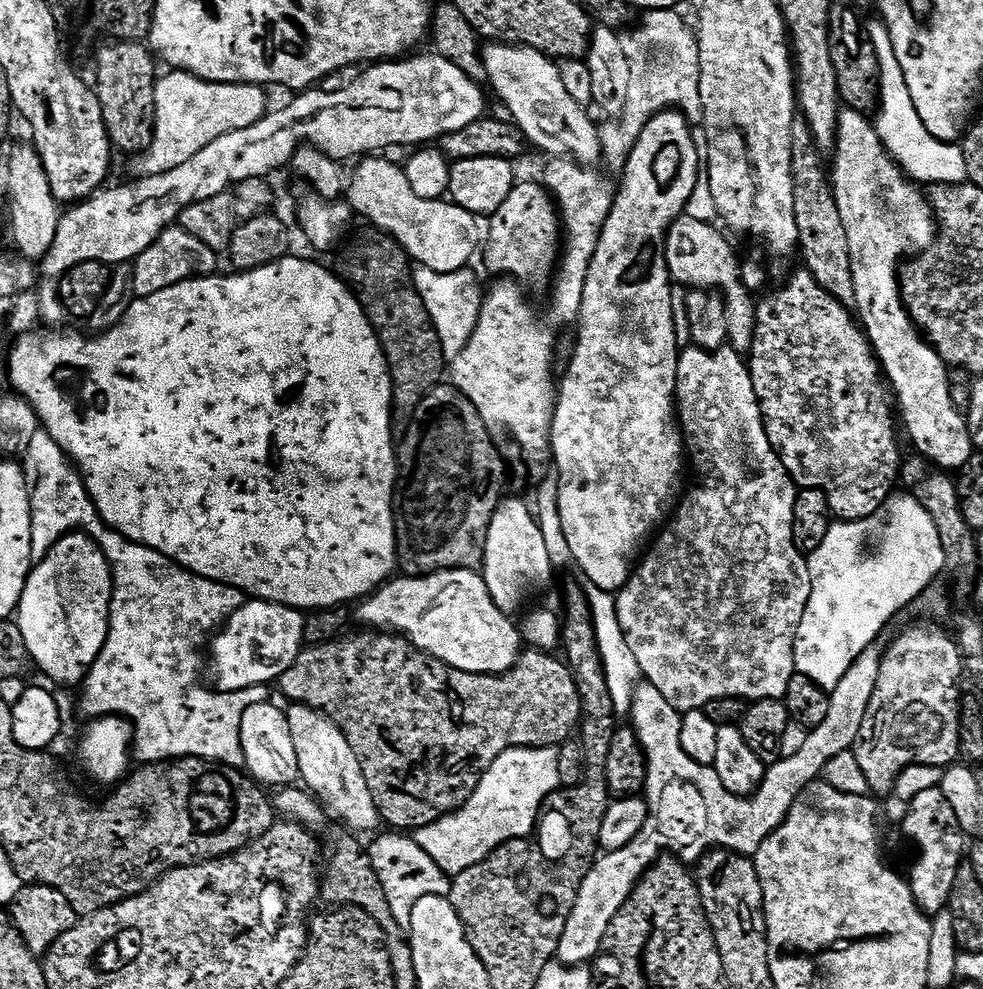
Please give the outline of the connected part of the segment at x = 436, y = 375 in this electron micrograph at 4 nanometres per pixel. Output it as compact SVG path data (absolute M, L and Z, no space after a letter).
M364 226L350 240L339 249L340 257L334 271L355 294L370 326L376 330L376 337L380 339L392 379L392 435L400 438L410 426L414 410L424 395L445 379L442 342L434 330L426 302L422 302L416 289L412 277L414 264L404 247L387 232L371 226Z

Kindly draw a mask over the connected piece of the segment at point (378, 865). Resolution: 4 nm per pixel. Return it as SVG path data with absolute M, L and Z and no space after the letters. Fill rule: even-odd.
M389 832L380 835L372 844L368 844L366 851L374 866L378 880L382 882L386 902L390 905L390 912L398 922L401 931L410 928L410 916L419 899L432 896L451 895L451 877L441 870L436 862L418 846L415 837L402 832Z

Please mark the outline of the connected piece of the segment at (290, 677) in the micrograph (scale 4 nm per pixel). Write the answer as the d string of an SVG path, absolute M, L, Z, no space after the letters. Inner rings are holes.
M359 630L353 636L341 634L335 640L324 644L314 644L305 647L303 652L294 658L294 666L286 670L278 681L278 689L292 704L309 704L314 710L328 716L346 734L346 742L350 742L350 750L358 757L358 766L362 766L362 774L366 774L366 786L370 786L370 794L380 811L381 821L396 830L415 830L441 820L449 812L455 812L472 797L472 792L478 786L480 777L506 750L511 748L550 748L559 746L577 731L582 720L580 695L572 669L559 655L551 651L524 650L516 664L505 672L467 672L458 670L428 652L415 648L404 636L397 636L387 630Z

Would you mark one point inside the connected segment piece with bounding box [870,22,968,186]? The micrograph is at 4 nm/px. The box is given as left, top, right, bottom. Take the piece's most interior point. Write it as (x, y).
(923, 157)

